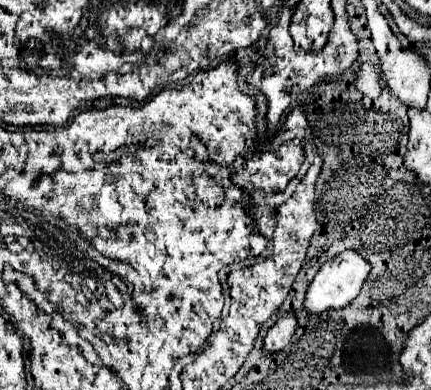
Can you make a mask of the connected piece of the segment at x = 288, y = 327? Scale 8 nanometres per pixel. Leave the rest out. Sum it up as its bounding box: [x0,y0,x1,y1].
[262,315,296,357]

